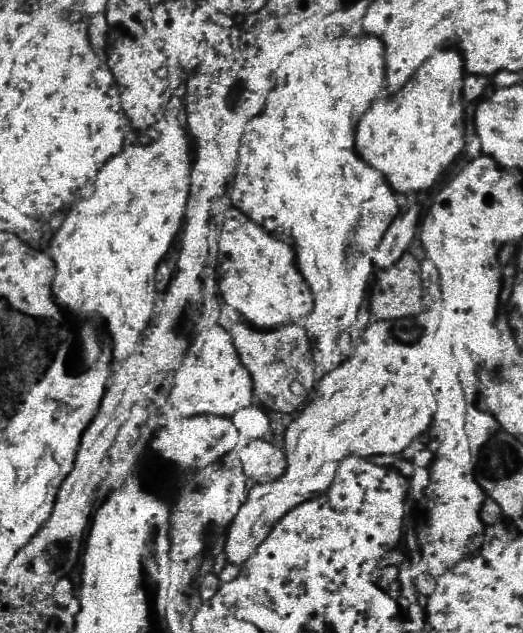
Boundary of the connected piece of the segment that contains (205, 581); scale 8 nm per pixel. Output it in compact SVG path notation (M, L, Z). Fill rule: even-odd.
M210 573L204 575L202 581L198 583L198 597L200 597L200 601L208 601L214 595L216 587L218 587L218 579L214 575L210 575Z

